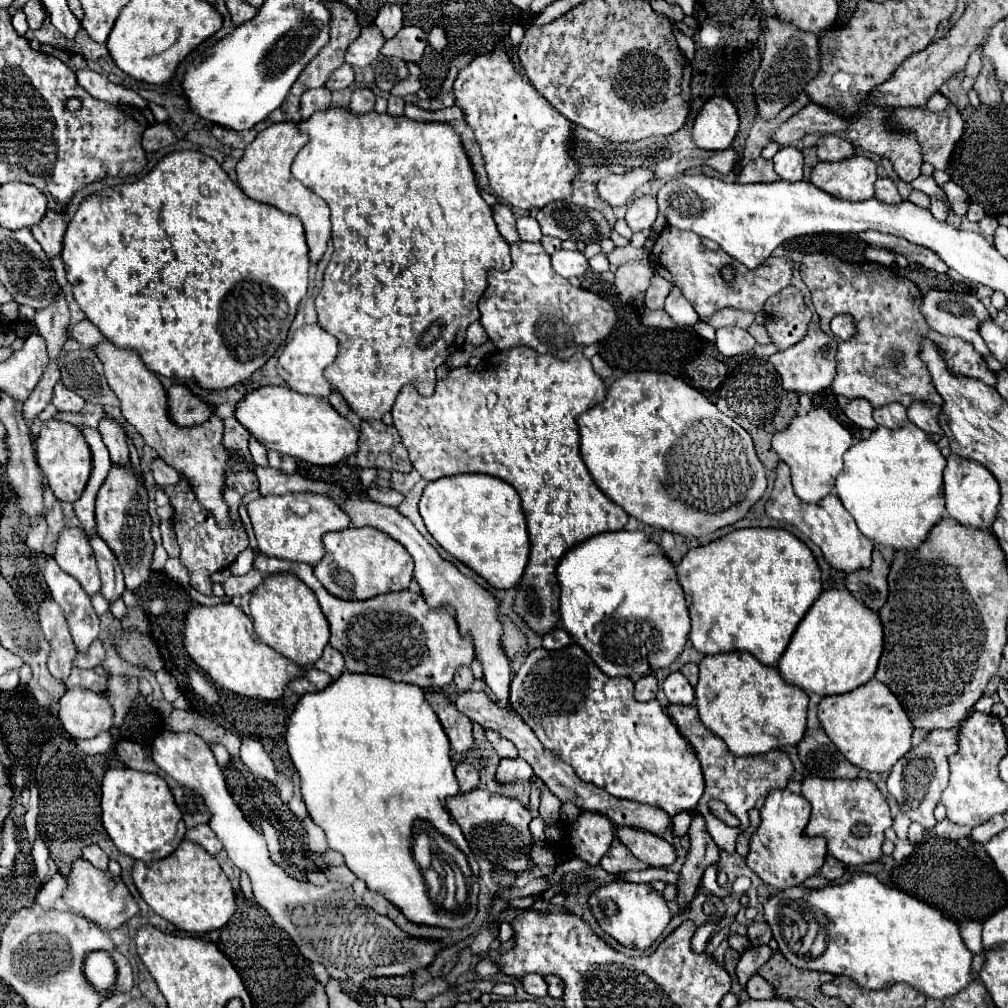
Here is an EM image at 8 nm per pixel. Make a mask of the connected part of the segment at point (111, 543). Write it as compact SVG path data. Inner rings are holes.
M111 464L109 476L105 478L103 486L97 494L95 504L95 520L97 520L97 532L107 542L107 546L115 552L123 574L125 574L125 586L129 590L139 588L143 582L149 580L151 574L151 560L155 542L151 538L151 516L147 512L149 496L143 480L135 472L133 464Z

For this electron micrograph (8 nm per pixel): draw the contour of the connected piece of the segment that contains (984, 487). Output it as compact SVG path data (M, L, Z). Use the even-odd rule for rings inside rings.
M951 454L947 458L947 468L945 468L945 498L947 498L947 514L961 526L965 528L991 528L993 522L997 520L999 514L999 484L993 478L991 472L987 472L985 466L957 458Z

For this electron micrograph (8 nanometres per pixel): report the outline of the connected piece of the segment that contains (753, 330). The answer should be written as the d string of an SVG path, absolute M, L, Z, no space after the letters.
M751 324L751 326L749 326L749 334L751 334L759 344L771 344L771 336L767 334L765 326L761 326L761 324Z

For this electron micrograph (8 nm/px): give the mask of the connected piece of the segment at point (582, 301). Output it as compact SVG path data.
M517 242L511 246L511 258L511 270L487 272L489 286L479 300L479 322L499 350L529 346L539 354L553 354L567 360L611 334L617 324L615 308L597 292L575 288L559 276L551 268L551 258L543 252L541 244Z

